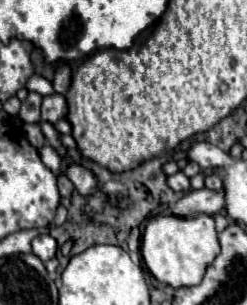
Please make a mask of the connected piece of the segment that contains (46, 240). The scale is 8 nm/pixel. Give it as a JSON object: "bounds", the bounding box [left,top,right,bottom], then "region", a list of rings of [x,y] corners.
{"bounds":[32,232,58,262],"region":[[[42,232],[34,238],[32,242],[32,252],[42,260],[42,262],[48,262],[50,258],[56,256],[56,250],[58,250],[58,244],[56,240],[48,234],[48,232]]]}

